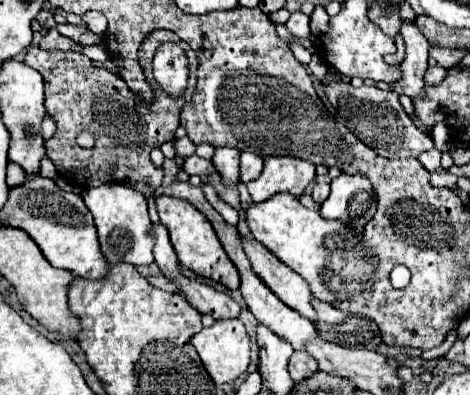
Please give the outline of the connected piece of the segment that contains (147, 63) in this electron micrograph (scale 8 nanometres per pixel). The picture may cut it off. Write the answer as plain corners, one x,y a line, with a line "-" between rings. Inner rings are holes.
156,30
150,33
140,47
140,65
146,73
147,82
154,88
154,103
144,105
126,87
118,75
98,69
92,61
74,51
42,51
40,47
30,47
24,63
42,73
46,83
46,111
56,121
56,133
46,141
48,157
56,165
56,171
82,187
96,187
102,183
144,183
156,189
162,183
164,169
154,167
150,161
150,151
166,141
174,139
178,127
178,115
182,107
191,101
196,90
198,59
190,45
182,41
174,32
-
173,42
182,47
188,57
189,79
185,94
178,99
163,92
152,75
152,57
162,43
-
186,101
186,102
185,102
-
78,131
92,131
96,137
96,147
82,149
76,143

